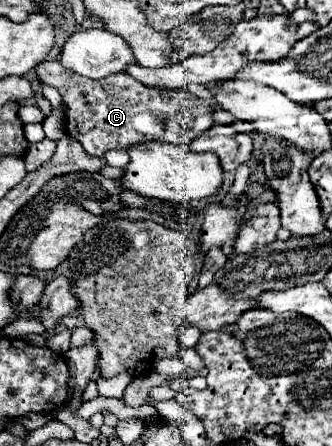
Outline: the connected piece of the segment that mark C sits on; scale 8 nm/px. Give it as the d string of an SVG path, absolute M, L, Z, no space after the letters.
M43 60L37 68L37 78L43 84L49 84L59 90L67 110L65 110L65 132L81 142L87 154L103 156L107 150L161 140L169 144L189 146L197 136L215 126L211 114L215 110L213 102L199 100L181 90L161 90L145 86L131 78L129 74L112 74L100 80L91 80L69 72L61 66L59 60Z

